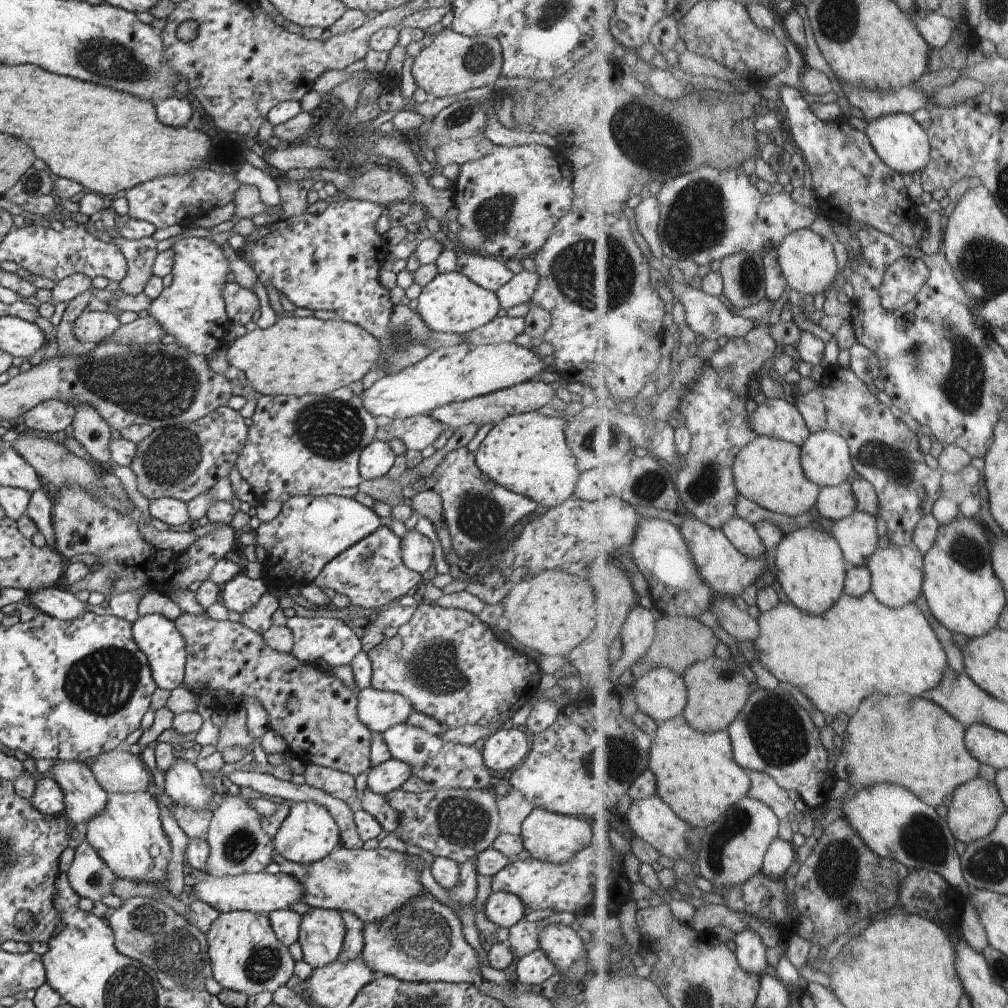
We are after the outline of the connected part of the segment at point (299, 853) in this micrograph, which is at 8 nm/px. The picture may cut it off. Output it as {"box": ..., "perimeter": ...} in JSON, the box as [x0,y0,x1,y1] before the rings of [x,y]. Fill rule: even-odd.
{"box":[274,801,342,864],"perimeter":[[[302,801],[296,802],[289,808],[289,813],[285,816],[274,835],[275,850],[284,858],[295,863],[314,864],[317,860],[323,859],[334,847],[342,844],[340,831],[331,812],[317,802]]]}

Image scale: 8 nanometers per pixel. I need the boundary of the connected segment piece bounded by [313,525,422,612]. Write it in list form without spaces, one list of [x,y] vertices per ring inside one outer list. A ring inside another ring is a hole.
[[[380,525],[365,539],[343,550],[322,567],[322,572],[313,580],[320,588],[328,587],[346,594],[352,605],[370,612],[378,606],[404,596],[422,582],[421,574],[410,570],[402,560],[401,538],[385,525]]]

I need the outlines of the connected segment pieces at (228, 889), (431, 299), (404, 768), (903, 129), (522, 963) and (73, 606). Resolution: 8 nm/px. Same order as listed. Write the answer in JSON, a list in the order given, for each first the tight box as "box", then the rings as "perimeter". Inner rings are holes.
[{"box":[189,871,303,916],"perimeter":[[[265,871],[259,873],[242,873],[236,876],[212,877],[196,881],[189,888],[194,900],[212,905],[219,913],[228,911],[252,911],[268,916],[278,909],[290,909],[303,897],[303,888],[297,879],[282,872],[269,874]]]},{"box":[417,270,500,334],"perimeter":[[[455,270],[447,273],[438,273],[431,280],[418,297],[417,312],[423,321],[438,332],[454,332],[454,334],[467,334],[475,328],[490,322],[500,310],[496,293],[486,290],[466,278],[461,272]]]},{"box":[367,757,412,796],"perimeter":[[[391,757],[386,762],[369,768],[367,786],[383,796],[391,790],[400,789],[412,774],[409,764]]]},{"box":[867,113,933,174],"perimeter":[[[908,113],[882,117],[869,122],[867,133],[872,137],[876,150],[882,158],[902,174],[924,172],[933,159],[933,140],[929,129],[924,128],[915,115]]]},{"box":[516,948,554,986],"perimeter":[[[540,948],[516,960],[517,979],[527,986],[546,982],[554,975],[554,968],[554,963],[547,957],[547,953]]]},{"box":[26,585,87,621],"perimeter":[[[59,585],[26,592],[28,603],[59,621],[78,618],[87,611],[87,602],[80,601],[73,592]]]}]

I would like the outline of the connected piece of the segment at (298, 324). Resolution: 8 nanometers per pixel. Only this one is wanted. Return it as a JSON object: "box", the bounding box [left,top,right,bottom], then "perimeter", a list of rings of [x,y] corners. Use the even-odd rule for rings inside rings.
{"box":[226,316,381,398],"perimeter":[[[286,316],[278,319],[270,328],[257,327],[244,336],[235,338],[227,344],[226,358],[230,365],[246,374],[246,378],[251,382],[250,386],[256,390],[257,398],[262,395],[301,397],[323,395],[348,387],[372,370],[380,353],[381,342],[360,325],[338,318],[322,320],[312,316],[303,318]]]}

